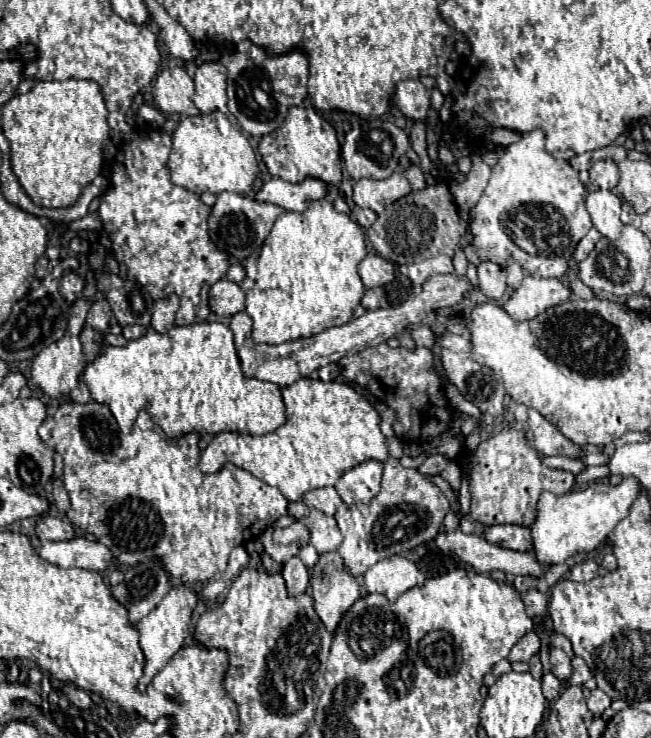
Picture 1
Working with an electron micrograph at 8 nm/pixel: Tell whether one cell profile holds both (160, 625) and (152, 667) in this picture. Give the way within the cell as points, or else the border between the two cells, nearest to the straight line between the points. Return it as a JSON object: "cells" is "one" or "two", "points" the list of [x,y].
{"cells":"one","points":[[157,646]]}

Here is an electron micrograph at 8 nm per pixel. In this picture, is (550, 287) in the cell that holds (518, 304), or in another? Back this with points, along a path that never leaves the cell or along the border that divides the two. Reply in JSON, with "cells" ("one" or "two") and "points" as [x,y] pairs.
{"cells":"one","points":[[532,295]]}

